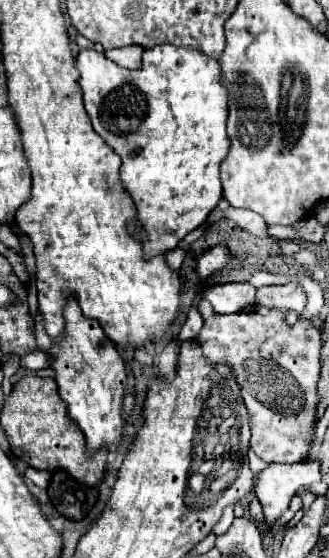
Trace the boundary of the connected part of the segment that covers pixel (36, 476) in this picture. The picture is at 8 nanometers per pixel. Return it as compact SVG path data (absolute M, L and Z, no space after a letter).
M28 466L28 468L24 470L24 476L26 476L30 482L34 482L38 488L46 490L46 488L48 488L48 484L50 484L52 472L48 472L48 470L38 470L38 468Z

